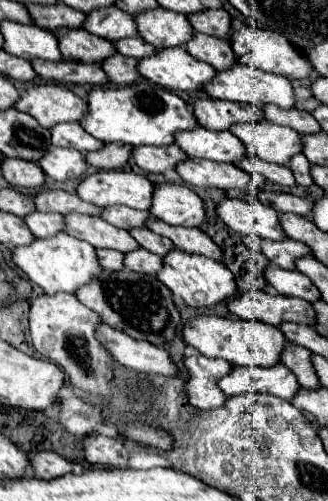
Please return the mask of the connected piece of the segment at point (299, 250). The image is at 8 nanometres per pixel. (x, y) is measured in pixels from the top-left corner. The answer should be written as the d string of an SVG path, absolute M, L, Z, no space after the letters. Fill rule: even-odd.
M247 235L243 237L243 243L251 249L251 251L259 251L263 253L273 265L283 267L283 269L295 269L295 259L303 257L303 255L311 255L311 249L295 239L283 239L283 241L271 241L271 239L263 239L259 235Z

